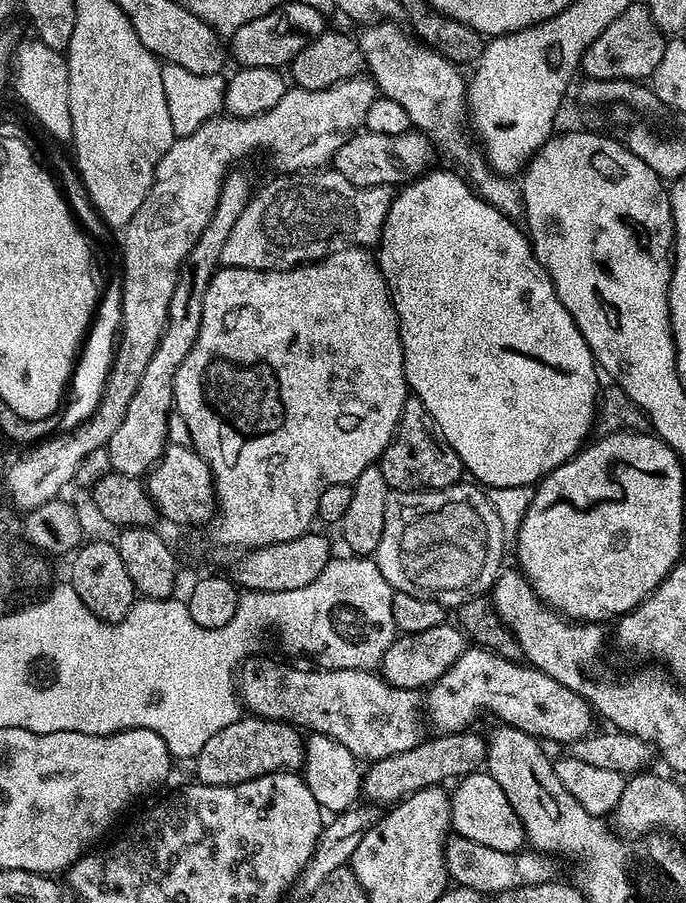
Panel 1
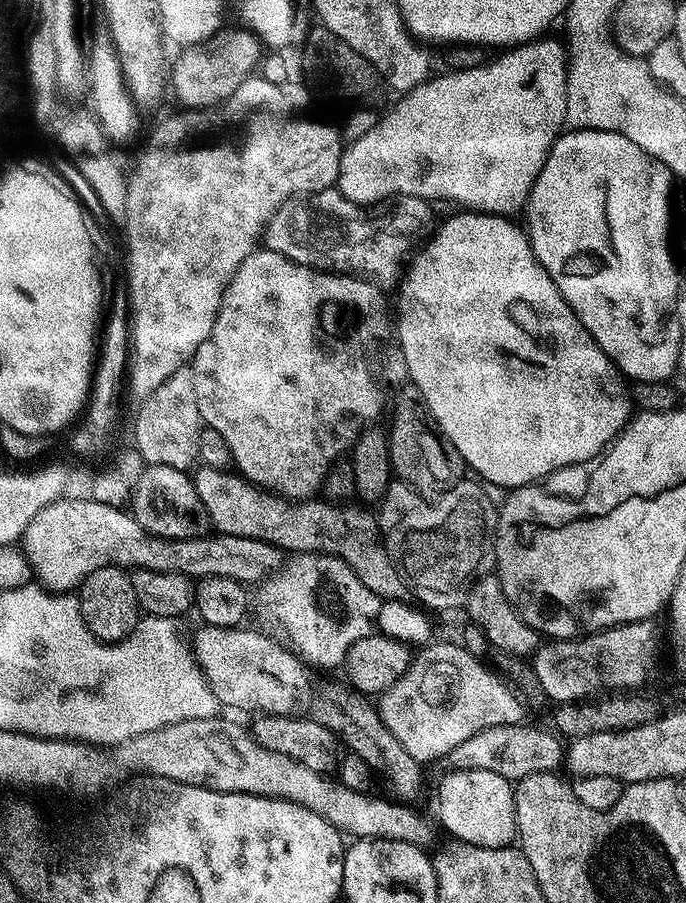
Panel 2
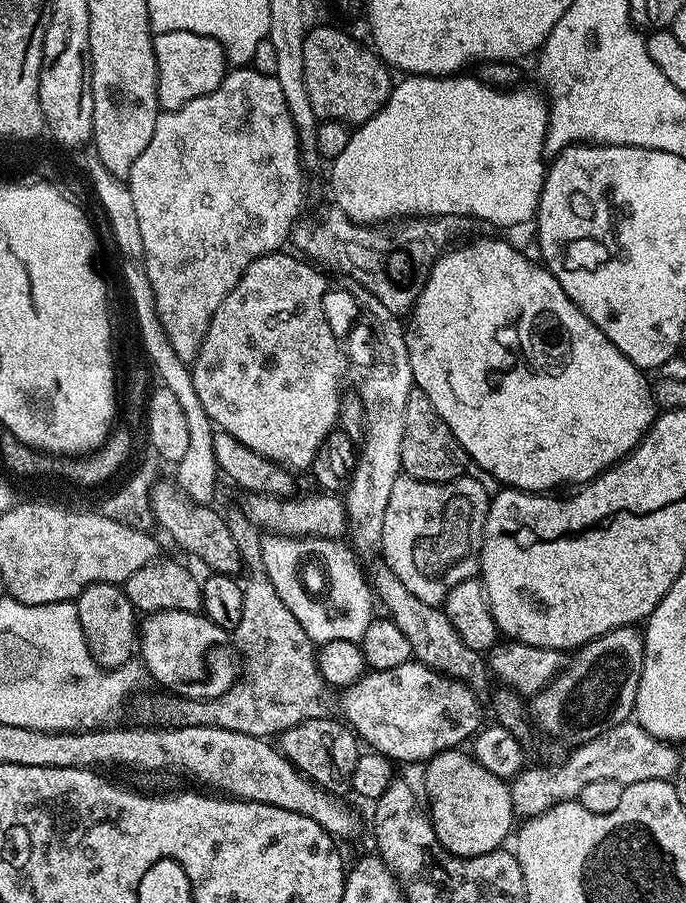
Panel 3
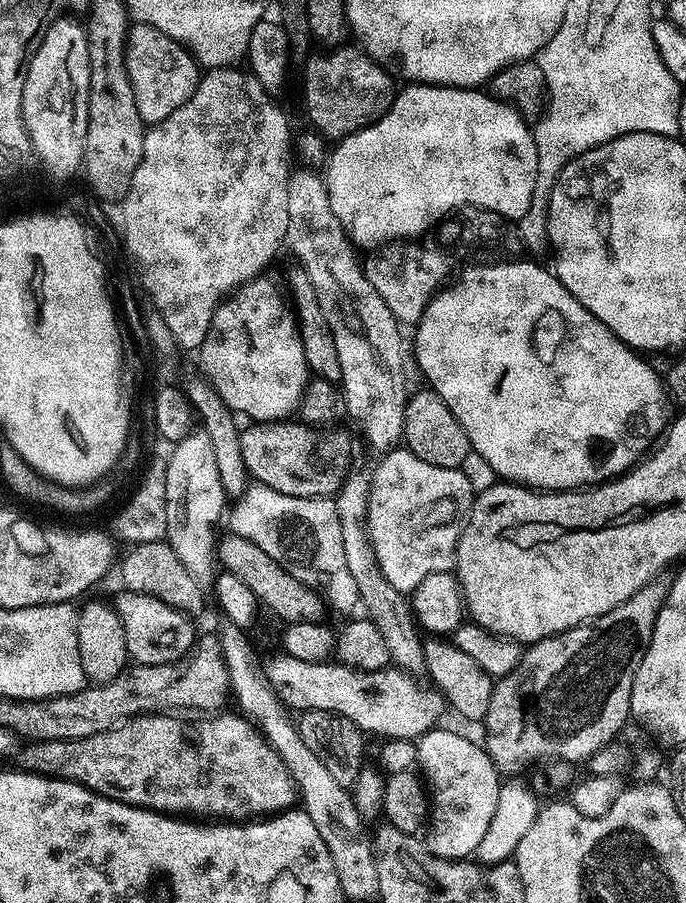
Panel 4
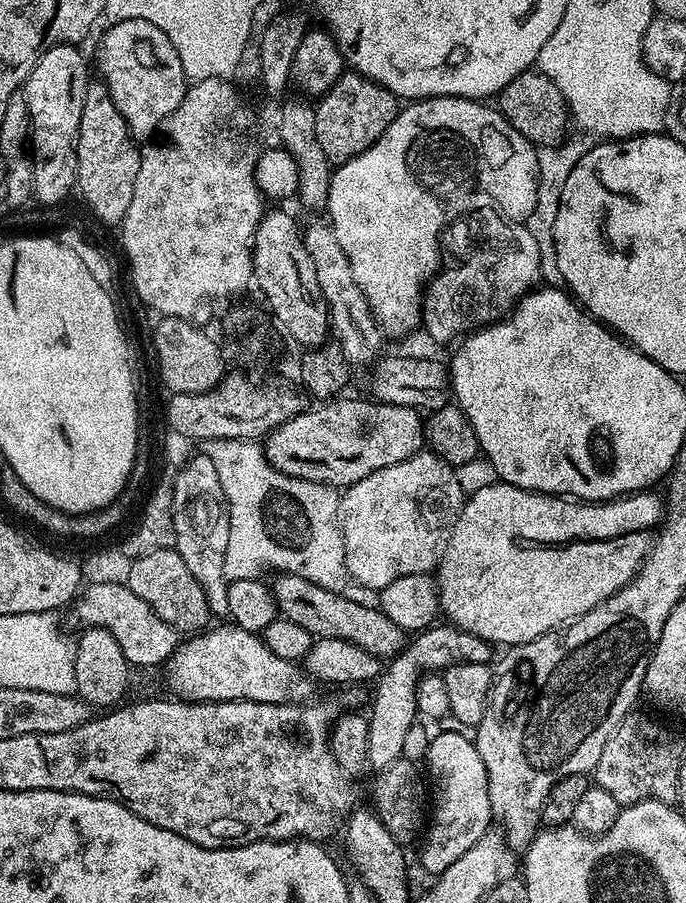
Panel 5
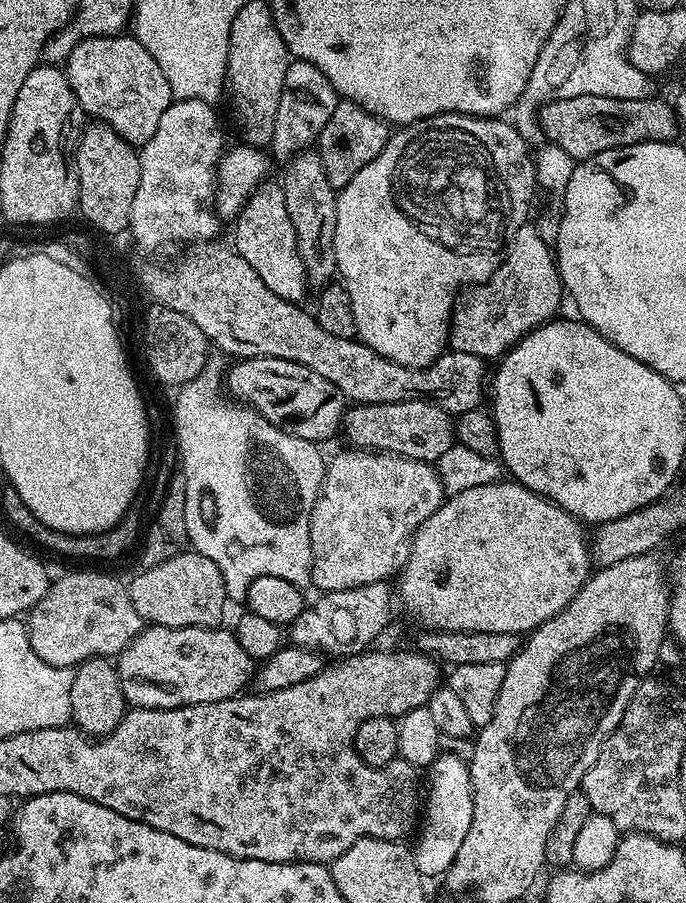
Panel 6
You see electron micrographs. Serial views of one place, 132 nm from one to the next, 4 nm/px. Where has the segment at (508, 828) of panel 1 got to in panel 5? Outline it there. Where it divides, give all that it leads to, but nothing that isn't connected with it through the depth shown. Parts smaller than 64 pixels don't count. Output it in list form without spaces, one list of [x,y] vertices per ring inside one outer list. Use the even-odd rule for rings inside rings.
[[[440,732],[428,742],[426,776],[430,781],[430,819],[423,833],[424,845],[420,848],[420,864],[431,874],[439,874],[451,866],[478,838],[482,838],[493,827],[494,817],[490,806],[490,790],[486,778],[486,766],[482,766],[482,754],[478,754],[475,743],[460,732]]]

